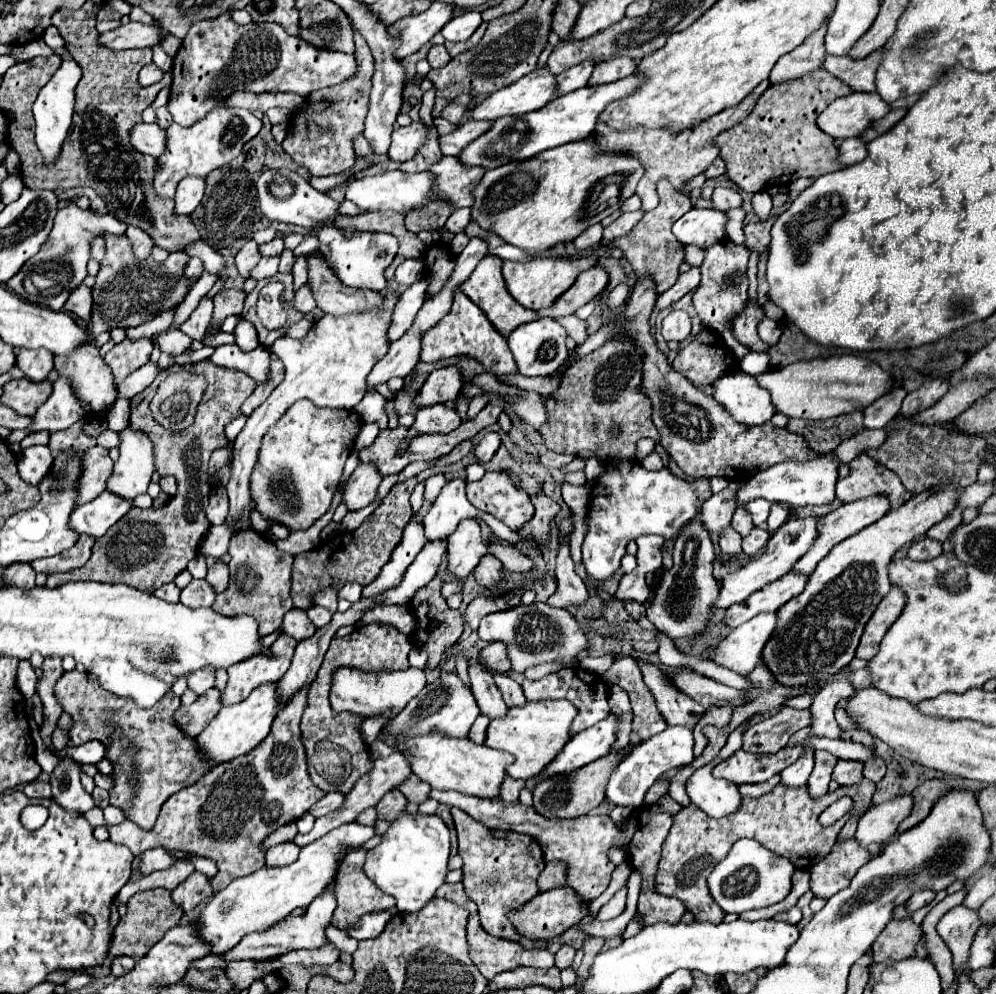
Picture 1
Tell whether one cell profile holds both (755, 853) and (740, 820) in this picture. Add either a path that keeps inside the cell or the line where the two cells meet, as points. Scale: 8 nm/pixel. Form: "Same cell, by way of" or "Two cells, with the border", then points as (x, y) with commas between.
Two cells, with the border (708, 881), (708, 876), (716, 867), (716, 864), (724, 860), (732, 846), (741, 839), (752, 839), (759, 842), (768, 850), (791, 860), (797, 869)

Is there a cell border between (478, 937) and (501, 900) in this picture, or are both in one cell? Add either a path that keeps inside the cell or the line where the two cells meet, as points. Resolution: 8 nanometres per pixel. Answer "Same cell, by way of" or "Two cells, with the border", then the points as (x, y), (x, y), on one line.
Two cells, with the border (478, 913), (482, 928), (489, 935), (518, 941), (529, 949), (535, 946), (547, 947)

